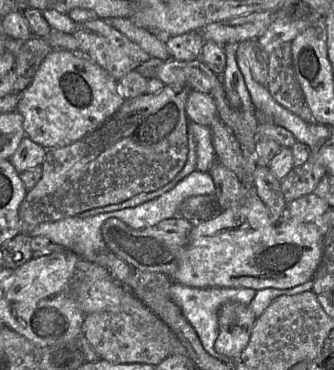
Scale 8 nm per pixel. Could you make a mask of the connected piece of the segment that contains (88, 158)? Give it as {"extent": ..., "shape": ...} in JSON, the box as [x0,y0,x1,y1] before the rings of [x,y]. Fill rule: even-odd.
{"extent":[18,85,191,234],"shape":[[[167,85],[161,91],[154,94],[144,94],[136,98],[125,99],[117,111],[109,117],[103,124],[95,130],[73,142],[67,146],[47,149],[45,158],[42,162],[42,175],[38,183],[27,190],[26,195],[19,206],[18,217],[20,223],[20,233],[29,234],[39,224],[45,222],[55,222],[67,217],[77,216],[87,210],[107,206],[110,204],[118,204],[128,200],[138,194],[148,193],[158,190],[169,182],[183,169],[188,156],[188,125],[189,120],[186,115],[186,101],[191,90],[186,85]]]}

